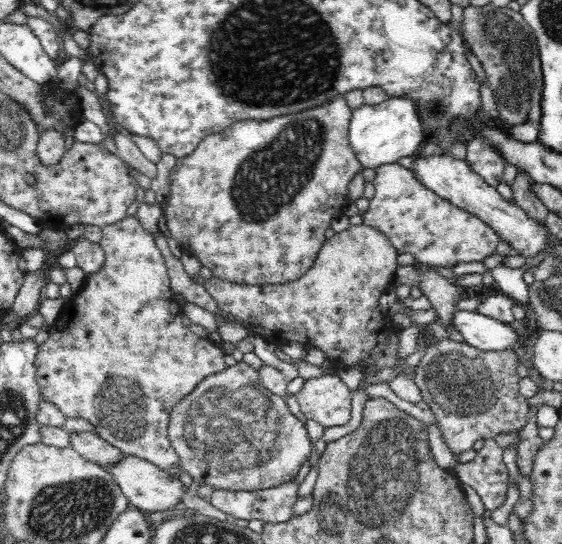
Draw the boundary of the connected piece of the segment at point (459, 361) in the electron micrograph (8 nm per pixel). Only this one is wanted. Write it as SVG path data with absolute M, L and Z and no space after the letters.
M448 337L430 342L423 354L414 369L413 381L418 385L423 401L430 406L431 412L436 417L437 427L451 454L454 454L456 465L460 464L457 457L472 450L476 441L495 439L502 433L522 432L524 425L530 421L533 409L519 392L521 379L517 373L519 361L515 352L482 352L466 341L459 342L456 338Z

